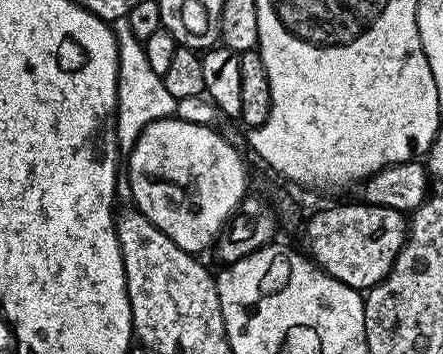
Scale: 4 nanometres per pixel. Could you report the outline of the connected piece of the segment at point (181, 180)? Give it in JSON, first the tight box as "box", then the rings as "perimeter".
{"box":[127,120,247,254],"perimeter":[[[156,120],[141,131],[135,146],[127,154],[129,160],[129,192],[133,195],[136,211],[146,216],[156,228],[163,230],[175,246],[194,254],[204,248],[212,249],[221,227],[229,215],[241,205],[247,195],[245,164],[241,156],[216,132],[205,124],[192,124],[189,120]]]}

